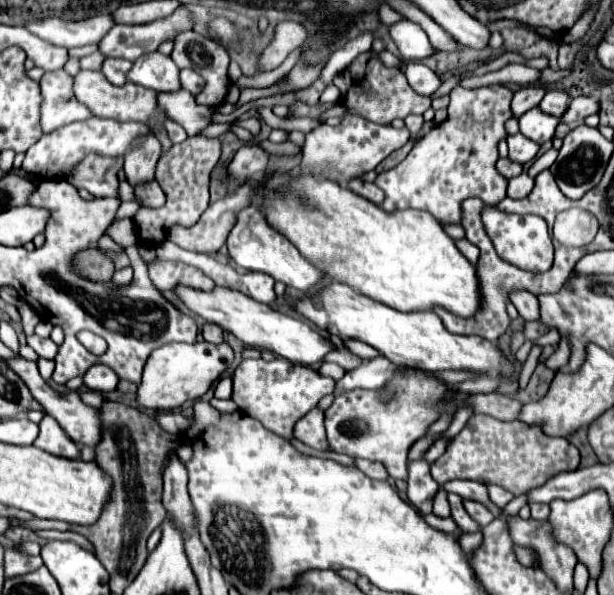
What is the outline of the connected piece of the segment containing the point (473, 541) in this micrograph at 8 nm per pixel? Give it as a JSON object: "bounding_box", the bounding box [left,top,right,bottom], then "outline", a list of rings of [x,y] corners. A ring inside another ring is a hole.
{"bounding_box":[457,532,481,550],"outline":[[[459,532],[457,542],[459,542],[459,546],[461,546],[463,550],[475,550],[475,546],[481,542],[481,532],[475,532],[475,534]]]}

